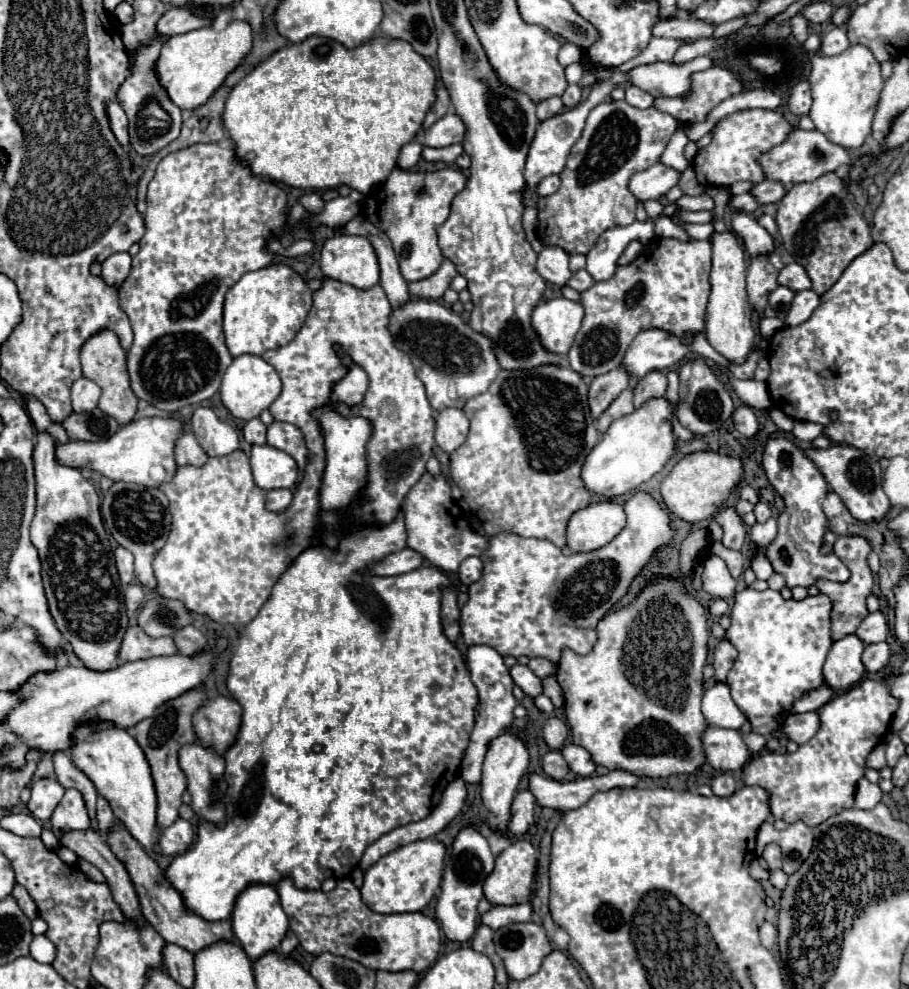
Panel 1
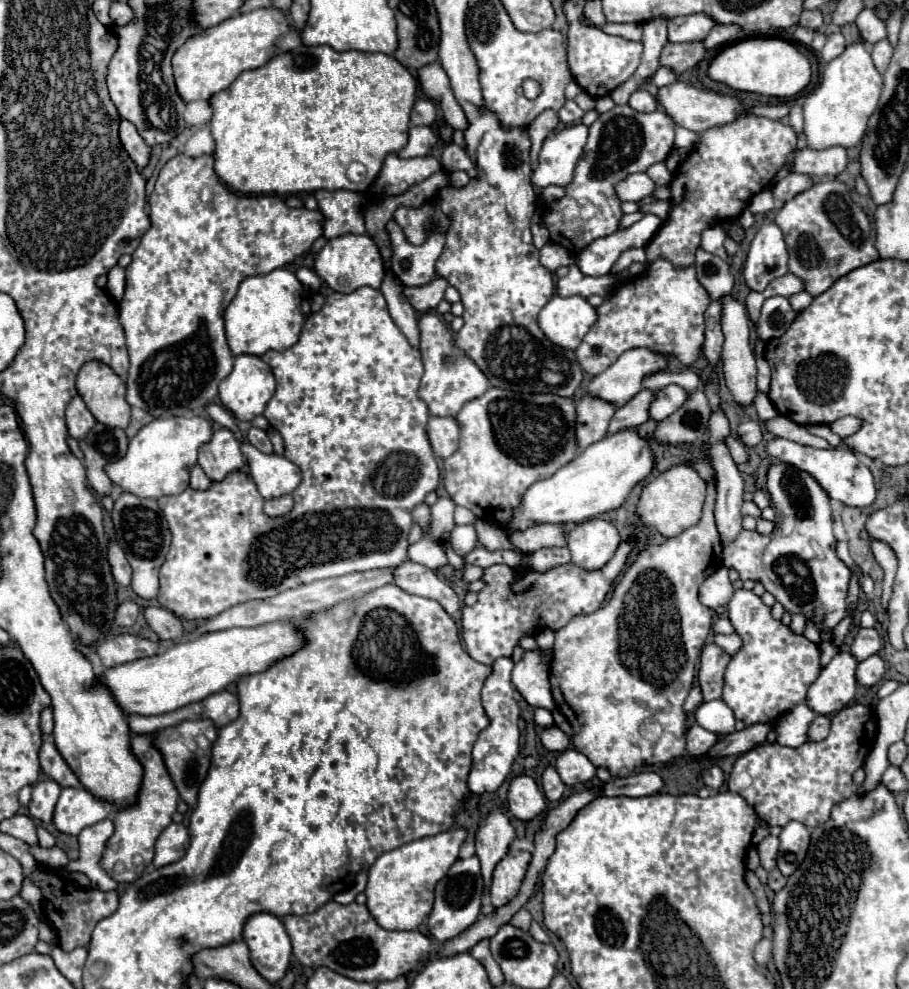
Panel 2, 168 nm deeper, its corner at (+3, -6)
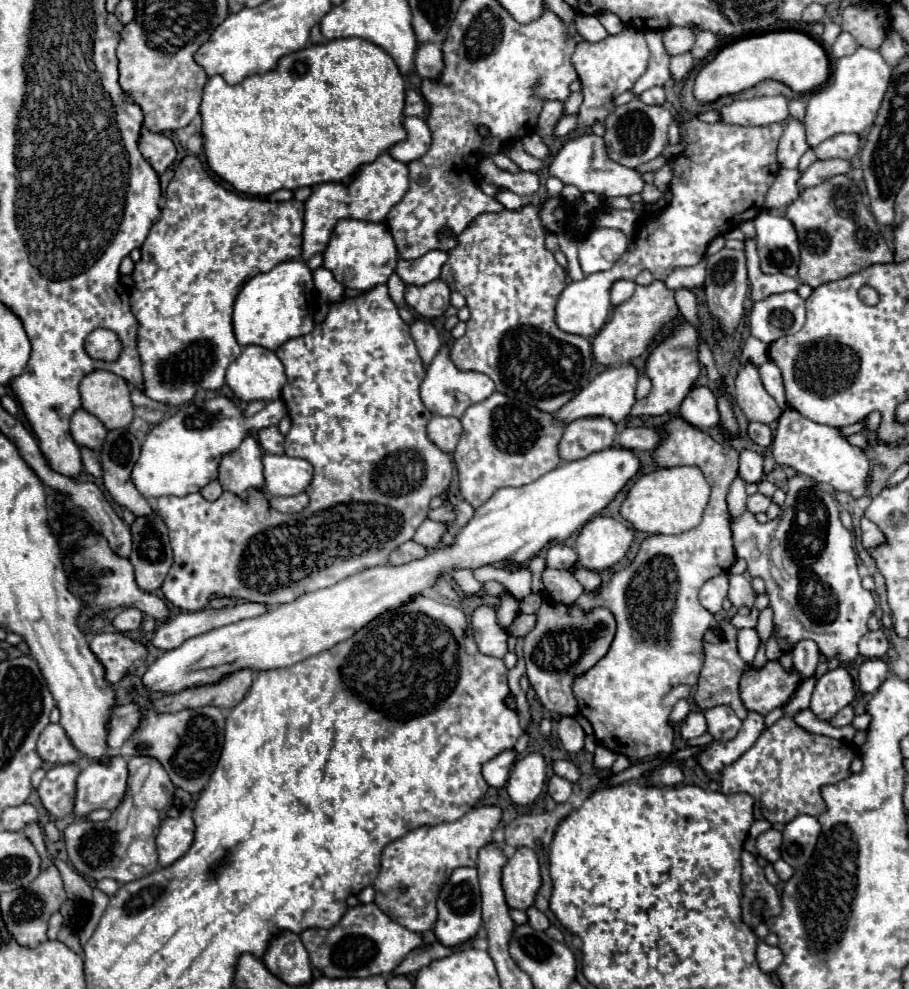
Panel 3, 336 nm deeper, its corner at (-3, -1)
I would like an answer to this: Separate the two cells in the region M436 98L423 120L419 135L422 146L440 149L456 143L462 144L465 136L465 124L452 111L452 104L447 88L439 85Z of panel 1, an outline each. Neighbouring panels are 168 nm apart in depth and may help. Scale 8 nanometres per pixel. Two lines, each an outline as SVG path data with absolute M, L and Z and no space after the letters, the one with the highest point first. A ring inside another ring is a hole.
M439 85L436 88L436 98L433 105L430 106L428 113L426 113L425 119L423 120L422 130L429 129L433 123L441 119L447 112L452 110L452 104L449 98L449 92L447 88Z
M450 111L433 123L429 129L419 135L422 146L440 149L456 143L462 144L465 136L465 124L456 112Z

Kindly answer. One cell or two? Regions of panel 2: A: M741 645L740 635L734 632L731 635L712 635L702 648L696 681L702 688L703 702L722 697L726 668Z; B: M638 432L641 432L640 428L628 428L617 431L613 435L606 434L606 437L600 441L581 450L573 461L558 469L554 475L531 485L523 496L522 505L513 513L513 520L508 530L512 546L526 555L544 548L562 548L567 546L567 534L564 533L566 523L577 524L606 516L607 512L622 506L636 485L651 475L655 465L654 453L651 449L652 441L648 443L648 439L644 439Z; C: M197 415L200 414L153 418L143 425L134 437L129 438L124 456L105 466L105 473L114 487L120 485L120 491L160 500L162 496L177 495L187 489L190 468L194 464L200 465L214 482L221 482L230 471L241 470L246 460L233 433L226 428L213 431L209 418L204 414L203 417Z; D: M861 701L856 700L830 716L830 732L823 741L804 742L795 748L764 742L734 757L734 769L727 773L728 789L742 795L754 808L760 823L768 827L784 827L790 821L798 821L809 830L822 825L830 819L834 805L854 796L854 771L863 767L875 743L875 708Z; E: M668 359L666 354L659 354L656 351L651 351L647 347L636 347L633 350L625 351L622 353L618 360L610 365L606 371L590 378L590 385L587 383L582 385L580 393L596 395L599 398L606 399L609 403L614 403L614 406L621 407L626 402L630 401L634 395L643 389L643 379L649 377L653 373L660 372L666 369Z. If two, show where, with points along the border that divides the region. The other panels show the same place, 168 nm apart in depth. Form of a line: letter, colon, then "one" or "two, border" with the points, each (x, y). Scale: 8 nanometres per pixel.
A: two, border (711, 639), (721, 647), (731, 655)
B: two, border (565, 523), (534, 523), (524, 529), (515, 529), (508, 532)
C: two, border (213, 431), (209, 440), (197, 450), (197, 463)
D: one
E: one

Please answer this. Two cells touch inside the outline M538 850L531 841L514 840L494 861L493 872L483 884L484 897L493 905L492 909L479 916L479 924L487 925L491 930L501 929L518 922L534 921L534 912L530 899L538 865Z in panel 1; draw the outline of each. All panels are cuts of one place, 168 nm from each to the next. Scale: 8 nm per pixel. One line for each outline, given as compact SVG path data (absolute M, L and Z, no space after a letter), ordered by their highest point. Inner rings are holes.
M513 839L512 845L495 858L493 872L483 884L484 897L493 906L511 906L530 902L537 861L538 850L533 847L531 841Z
M531 902L511 906L493 906L491 910L479 916L479 924L487 925L491 930L501 929L518 922L534 921Z

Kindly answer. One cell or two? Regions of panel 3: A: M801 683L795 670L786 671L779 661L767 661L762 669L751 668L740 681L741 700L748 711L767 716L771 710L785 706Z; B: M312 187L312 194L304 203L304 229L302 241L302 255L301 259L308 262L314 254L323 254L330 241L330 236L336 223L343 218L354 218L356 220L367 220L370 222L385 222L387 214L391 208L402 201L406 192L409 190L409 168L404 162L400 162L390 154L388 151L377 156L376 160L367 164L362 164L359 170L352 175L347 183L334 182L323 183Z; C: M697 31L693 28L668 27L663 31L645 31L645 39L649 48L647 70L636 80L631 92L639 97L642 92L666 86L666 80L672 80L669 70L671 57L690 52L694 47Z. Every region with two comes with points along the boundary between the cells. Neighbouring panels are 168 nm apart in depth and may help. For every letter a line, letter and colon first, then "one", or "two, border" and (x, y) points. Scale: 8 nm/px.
A: one
B: one
C: two, border (662, 31), (661, 41), (663, 48), (671, 56)

